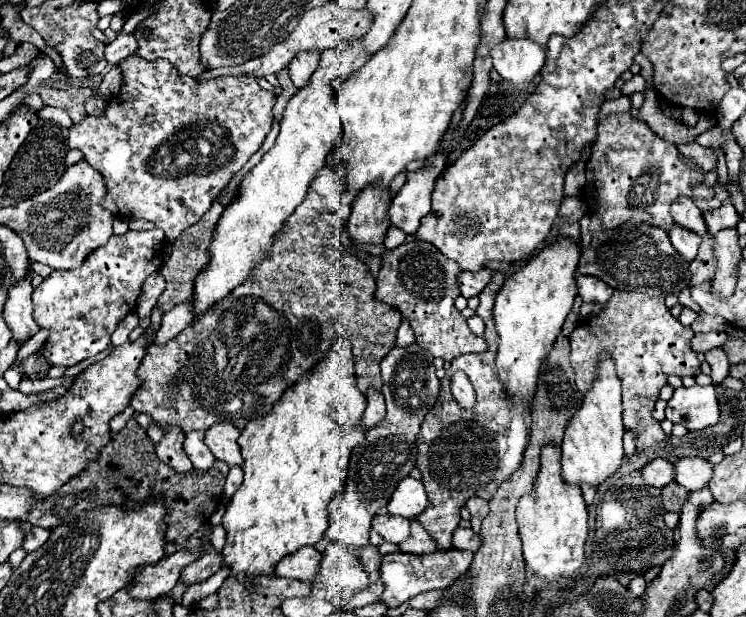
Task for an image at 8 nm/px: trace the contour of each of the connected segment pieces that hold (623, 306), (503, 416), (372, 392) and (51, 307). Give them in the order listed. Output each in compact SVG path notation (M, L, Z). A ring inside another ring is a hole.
M615 290L609 304L601 314L583 320L569 336L571 342L571 366L575 370L577 388L585 394L591 390L593 376L597 370L599 352L609 352L615 360L617 374L623 384L623 394L627 394L623 407L623 423L626 429L637 432L635 446L645 450L655 442L665 440L661 424L651 416L653 406L659 398L661 386L667 384L669 376L697 376L701 362L691 350L693 330L683 326L667 310L663 296L651 298L639 292Z
M501 270L493 272L493 280L479 294L479 306L475 314L485 322L487 350L479 354L463 354L451 362L447 376L441 380L441 392L437 404L429 410L417 434L417 468L421 470L423 486L429 504L421 516L415 516L423 528L433 536L439 550L451 550L451 534L459 526L459 510L471 496L481 496L491 500L501 482L505 482L523 460L525 444L529 440L529 412L521 412L521 404L505 404L505 388L497 380L497 370L493 368L497 356L497 330L493 322L493 304L499 288L505 282ZM463 370L471 376L477 390L477 404L471 410L463 410L449 392L449 378L453 372ZM527 430L527 434L525 434Z
M373 386L367 388L365 398L367 398L367 410L365 410L365 416L363 416L361 424L369 430L369 428L373 428L375 424L379 424L383 420L383 416L385 416L385 398Z
M157 228L147 232L125 232L123 236L111 236L111 240L91 252L85 262L77 270L69 272L53 272L49 278L41 282L39 288L33 290L33 318L41 328L49 330L49 344L41 352L53 366L75 366L85 358L97 356L111 342L111 334L115 332L121 318L125 318L135 306L141 294L141 286L151 272L157 272L163 264L163 244L165 234Z

